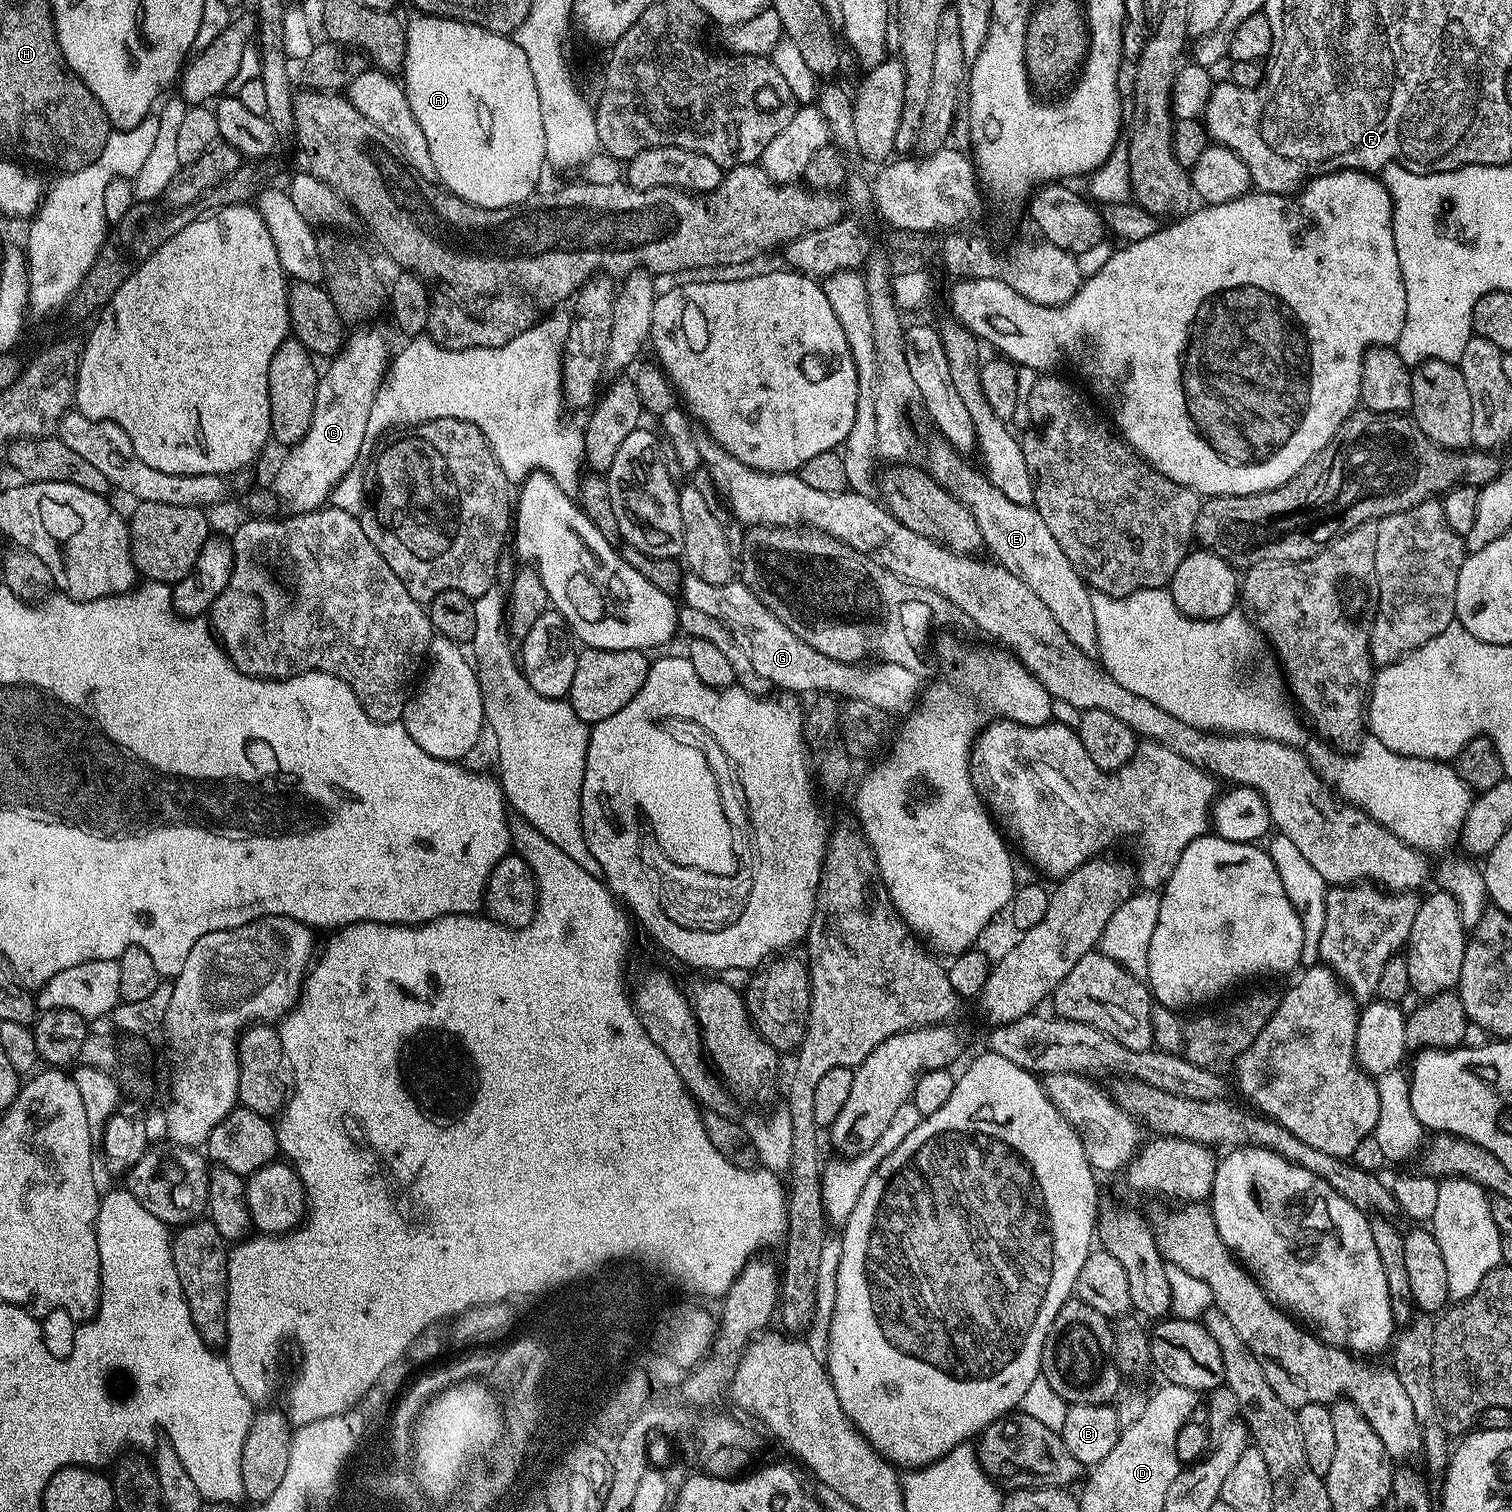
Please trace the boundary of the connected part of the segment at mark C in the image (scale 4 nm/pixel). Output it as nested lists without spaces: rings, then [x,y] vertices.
[[[364,322],[347,333],[344,346],[340,353],[327,361],[328,369],[319,373],[320,381],[316,387],[314,398],[314,410],[310,418],[310,430],[296,444],[291,445],[288,457],[280,464],[276,472],[276,481],[270,485],[275,499],[280,500],[288,507],[289,513],[313,512],[321,507],[331,497],[332,492],[338,486],[338,482],[346,473],[357,467],[356,459],[364,448],[364,439],[368,436],[370,425],[368,415],[370,406],[374,402],[377,390],[384,383],[384,377],[390,363],[390,351],[388,352],[388,340],[380,328],[375,328],[375,323]]]

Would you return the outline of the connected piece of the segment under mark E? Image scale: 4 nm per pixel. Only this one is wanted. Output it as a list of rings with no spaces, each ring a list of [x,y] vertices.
[[[939,442],[928,448],[928,464],[926,471],[933,476],[943,488],[948,489],[974,514],[974,522],[978,522],[978,530],[984,539],[984,548],[992,551],[991,559],[1000,564],[1010,574],[1022,578],[1042,602],[1046,602],[1050,614],[1058,621],[1058,626],[1066,630],[1070,642],[1078,646],[1087,656],[1095,657],[1098,652],[1096,627],[1094,626],[1094,606],[1092,592],[1084,579],[1074,570],[1070,558],[1058,546],[1054,534],[1050,534],[1050,526],[1038,514],[1032,504],[1010,502],[1002,490],[998,490],[988,481],[983,471],[971,468],[965,457],[957,452],[951,444]]]

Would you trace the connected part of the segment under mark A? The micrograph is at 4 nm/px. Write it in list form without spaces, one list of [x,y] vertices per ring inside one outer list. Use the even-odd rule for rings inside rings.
[[[427,14],[413,15],[412,21],[406,24],[406,54],[402,69],[404,93],[410,102],[410,110],[414,110],[414,118],[418,118],[418,126],[422,126],[422,134],[426,134],[426,142],[430,142],[430,158],[434,158],[434,166],[439,183],[452,195],[483,208],[509,208],[530,199],[537,191],[536,183],[540,180],[540,171],[546,168],[546,133],[542,131],[542,109],[538,107],[538,86],[534,86],[534,74],[526,63],[526,54],[522,54],[522,46],[518,46],[511,35],[491,32],[477,24],[467,24],[461,20],[447,20],[444,16]]]

